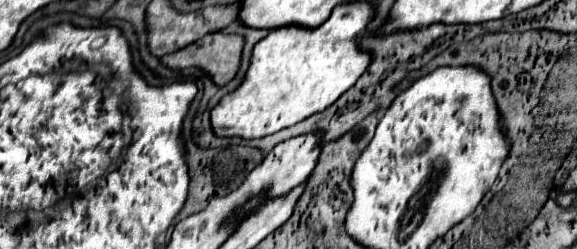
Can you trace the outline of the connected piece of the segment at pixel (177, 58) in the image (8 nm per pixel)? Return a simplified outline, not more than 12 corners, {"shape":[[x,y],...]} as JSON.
{"shape":[[211,32],[163,56],[169,68],[199,66],[223,86],[237,74],[245,38]]}

